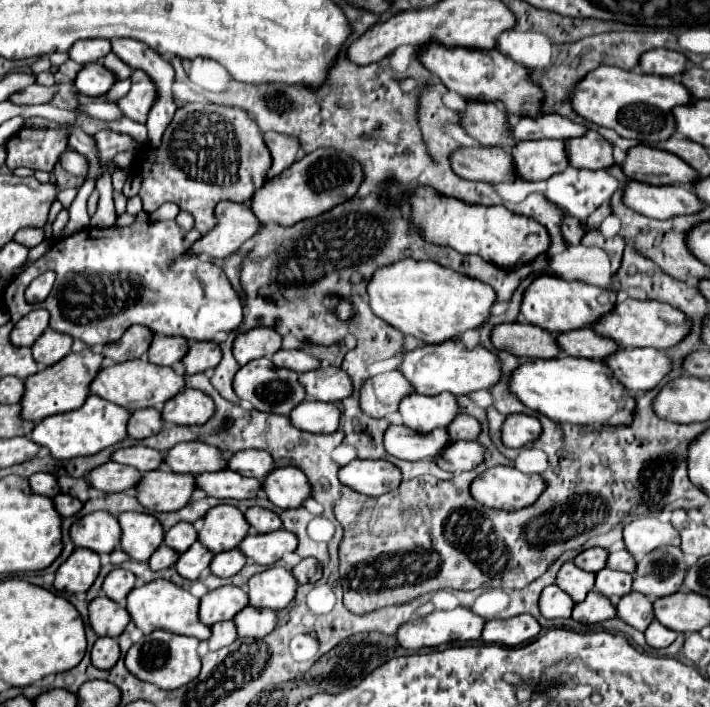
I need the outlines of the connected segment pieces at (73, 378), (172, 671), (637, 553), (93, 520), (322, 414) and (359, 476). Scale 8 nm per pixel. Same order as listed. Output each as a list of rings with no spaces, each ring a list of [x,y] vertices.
[[[83,349],[79,353],[69,353],[59,363],[55,363],[55,367],[47,367],[47,369],[31,375],[25,381],[21,417],[39,423],[39,419],[45,419],[47,415],[79,409],[89,395],[91,379],[95,377],[95,373],[99,373],[99,367],[103,367],[103,355],[97,355],[91,349]]]
[[[157,629],[151,635],[141,637],[141,641],[135,643],[127,651],[125,665],[135,677],[139,677],[141,681],[153,683],[159,689],[179,689],[179,687],[187,685],[189,681],[193,681],[201,671],[197,645],[199,645],[199,639],[195,639],[195,637],[175,635],[175,633]]]
[[[639,517],[631,521],[623,529],[623,537],[625,537],[627,551],[635,559],[641,559],[643,555],[659,547],[681,543],[679,531],[671,523],[661,523],[655,517]]]
[[[95,511],[71,527],[71,539],[75,547],[85,547],[95,553],[111,553],[119,547],[121,527],[111,513]]]
[[[303,401],[289,415],[295,427],[301,427],[309,433],[335,433],[341,425],[341,411],[333,403],[321,401]]]
[[[353,459],[345,467],[341,467],[339,479],[341,483],[363,495],[379,497],[399,487],[401,471],[385,459]]]

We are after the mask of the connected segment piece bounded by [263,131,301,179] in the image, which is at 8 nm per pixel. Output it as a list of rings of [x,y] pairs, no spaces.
[[[267,131],[263,137],[265,137],[265,143],[267,143],[271,157],[273,157],[273,165],[267,173],[267,177],[271,179],[271,177],[279,175],[283,169],[287,169],[291,163],[297,161],[301,143],[299,143],[299,139],[295,139],[291,135],[277,133],[277,131]]]

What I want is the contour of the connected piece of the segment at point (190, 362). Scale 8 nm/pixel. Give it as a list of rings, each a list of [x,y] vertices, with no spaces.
[[[197,341],[191,343],[189,353],[183,359],[187,375],[205,373],[207,369],[215,369],[221,361],[221,347],[215,341]]]

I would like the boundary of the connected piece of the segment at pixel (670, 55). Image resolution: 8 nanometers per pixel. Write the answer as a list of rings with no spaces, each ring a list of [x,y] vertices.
[[[653,49],[641,57],[641,67],[645,73],[665,75],[665,77],[681,75],[687,69],[687,63],[689,59],[683,53],[671,49]]]

